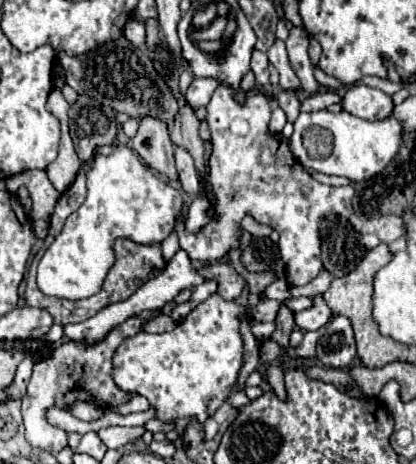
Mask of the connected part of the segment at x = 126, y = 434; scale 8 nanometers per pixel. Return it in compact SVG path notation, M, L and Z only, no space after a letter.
M108 426L108 428L102 428L98 430L98 438L102 438L102 442L108 446L108 448L122 448L126 442L134 440L134 438L140 438L142 436L142 428L140 426L134 426L134 428L122 428L122 426Z

